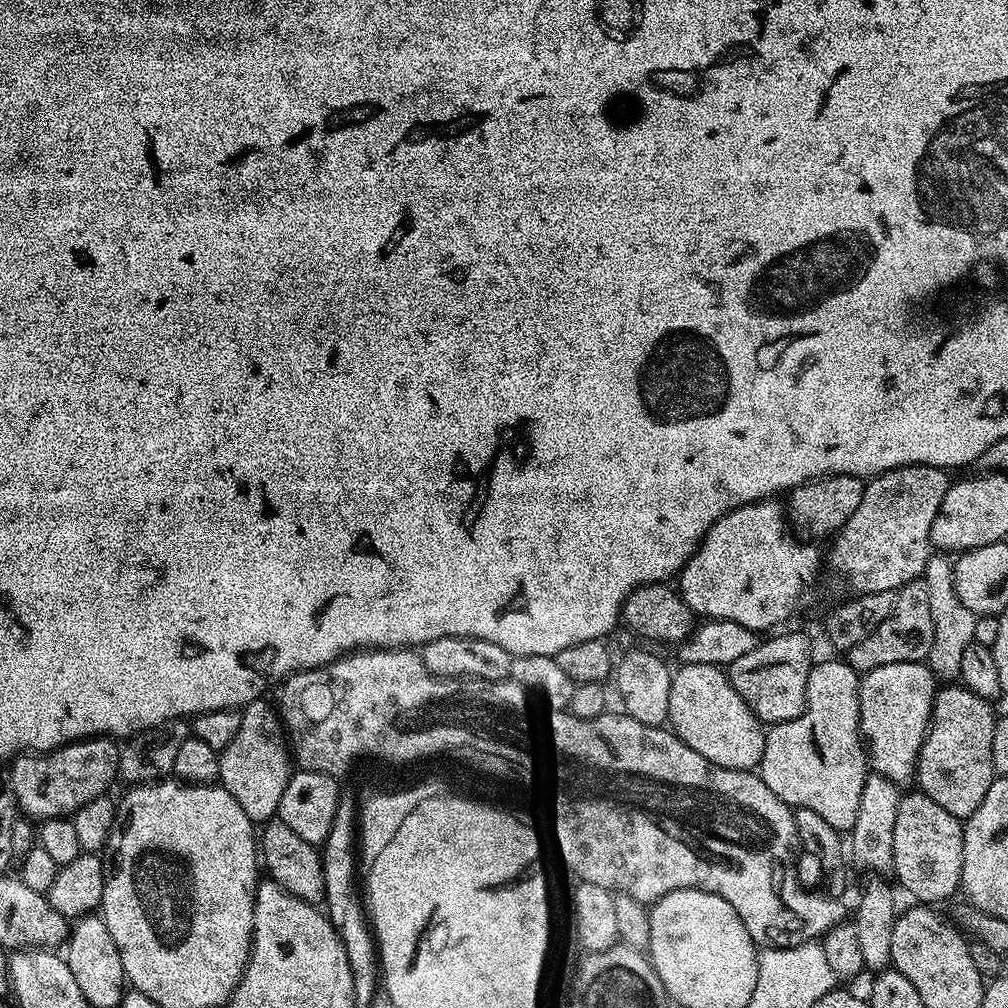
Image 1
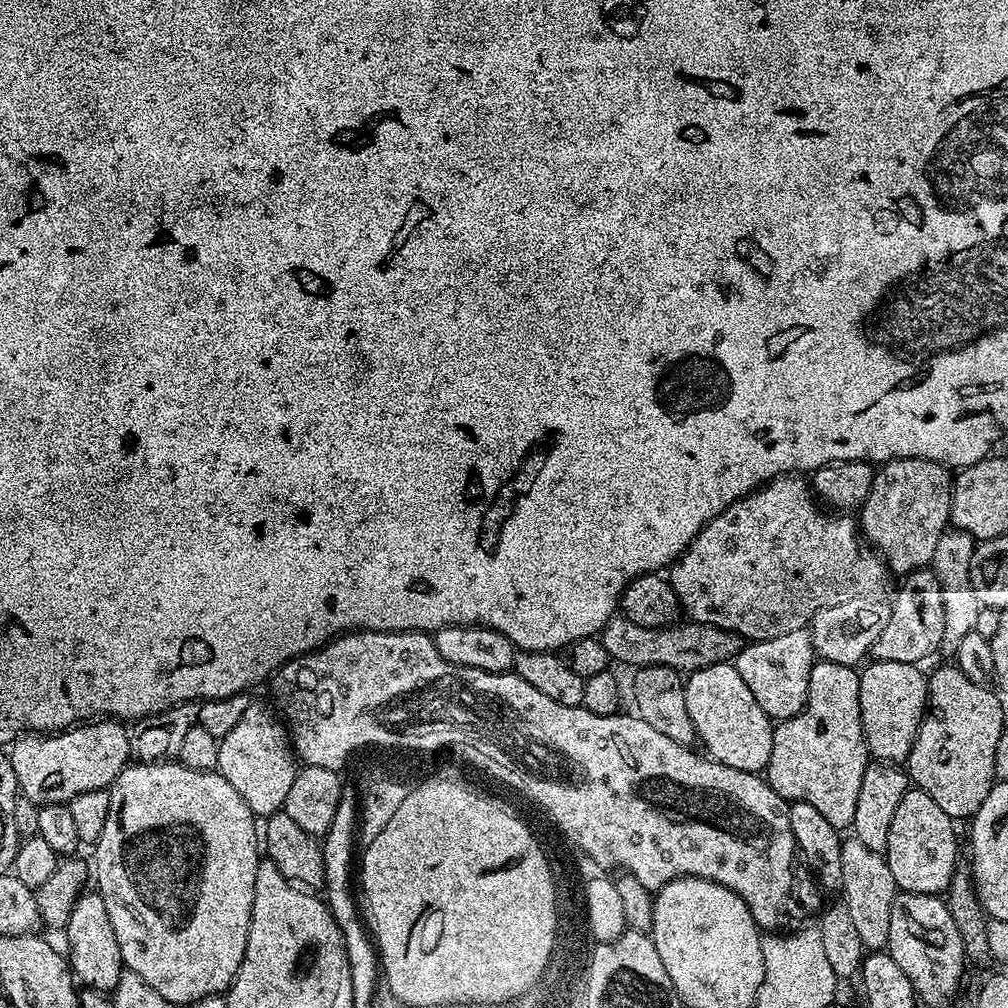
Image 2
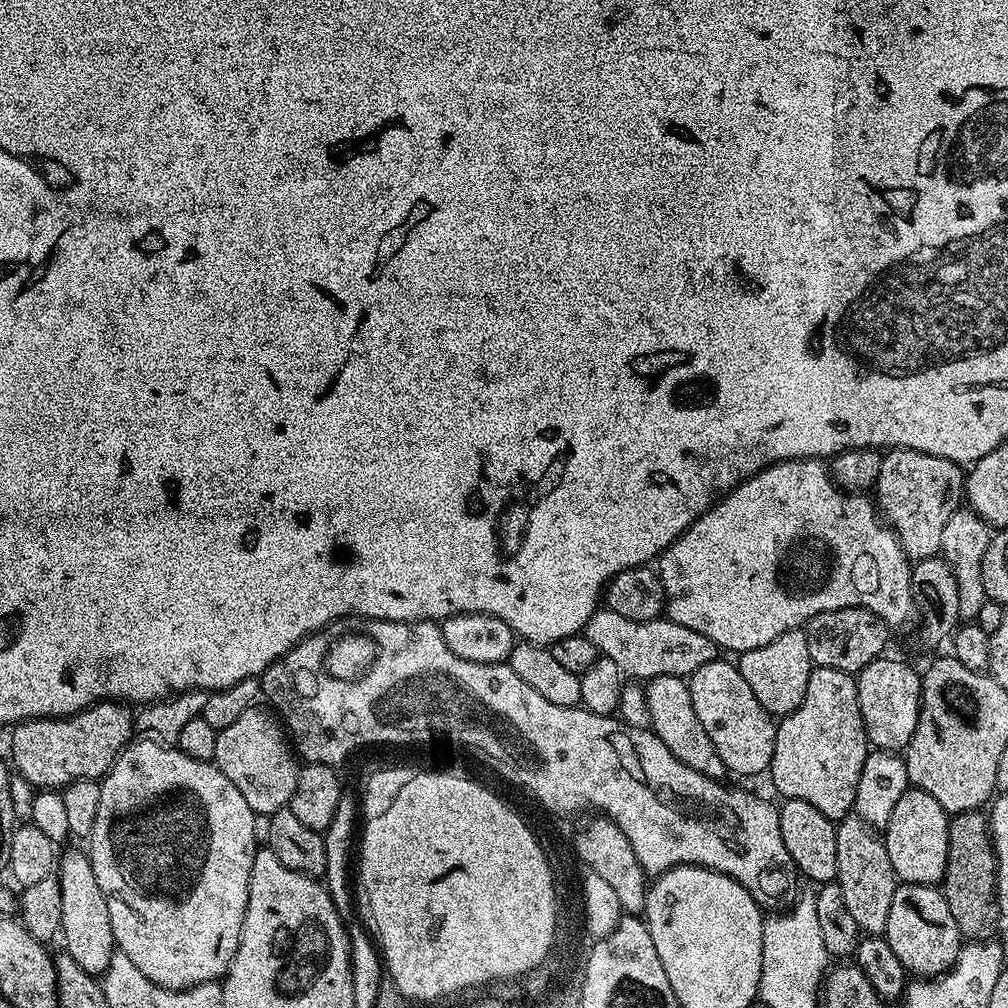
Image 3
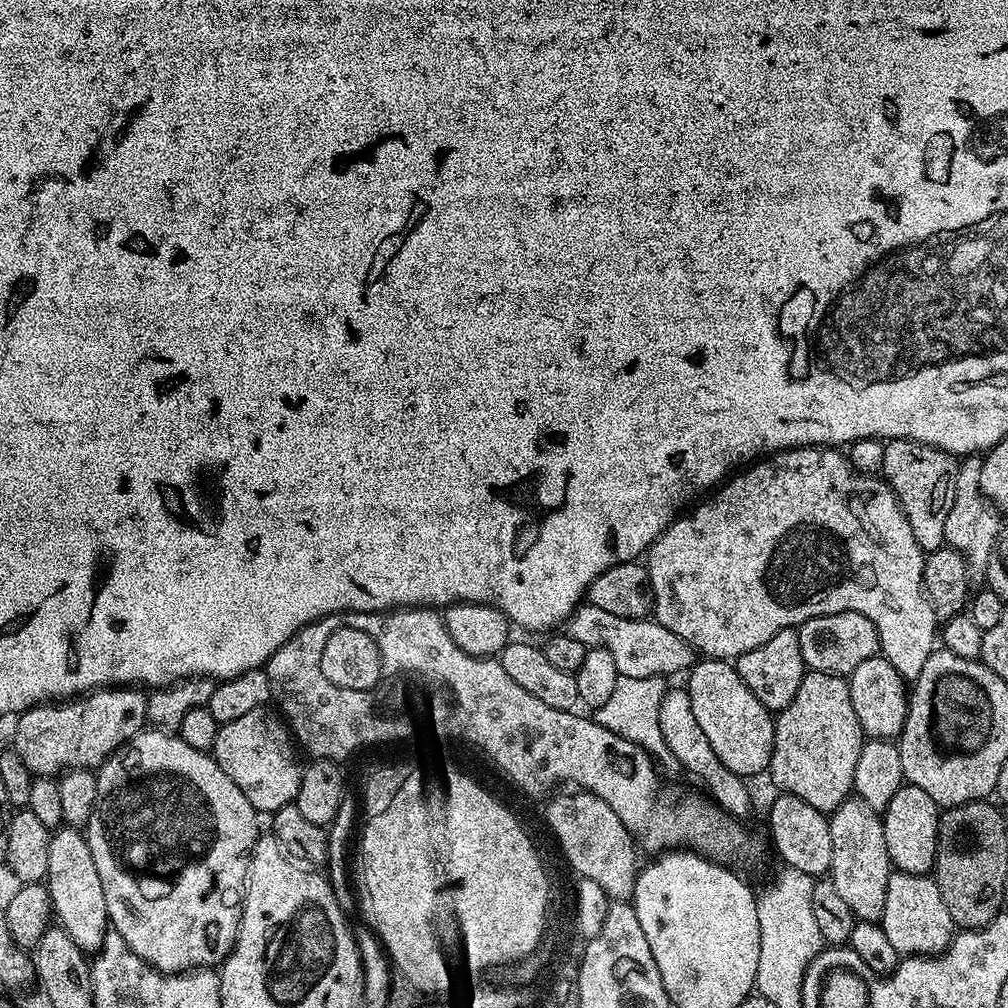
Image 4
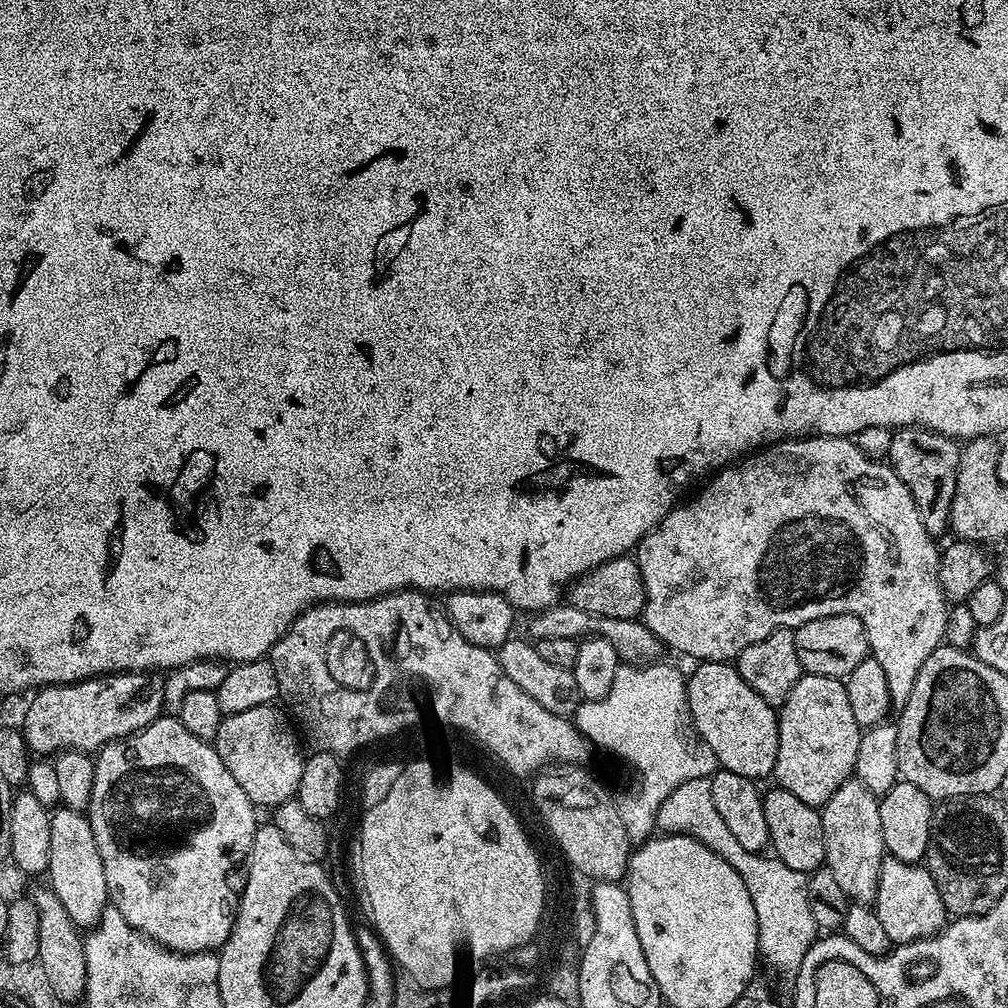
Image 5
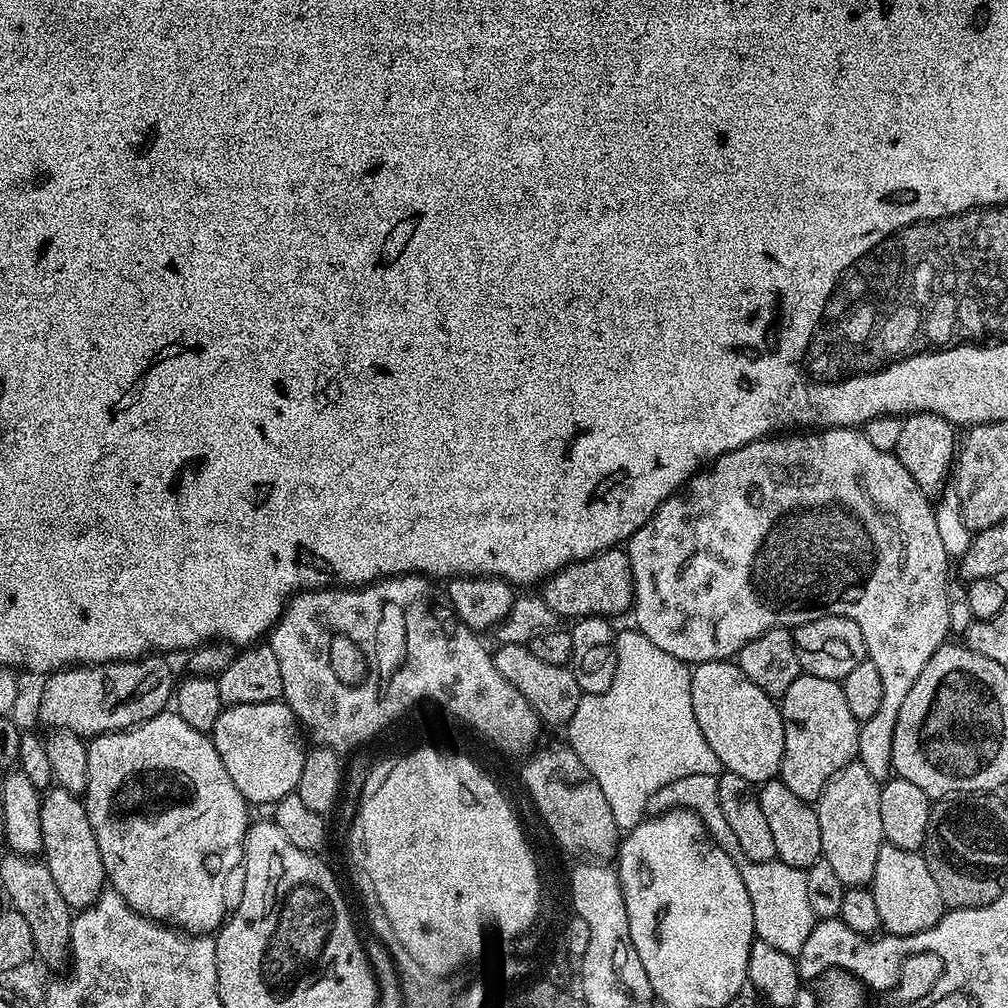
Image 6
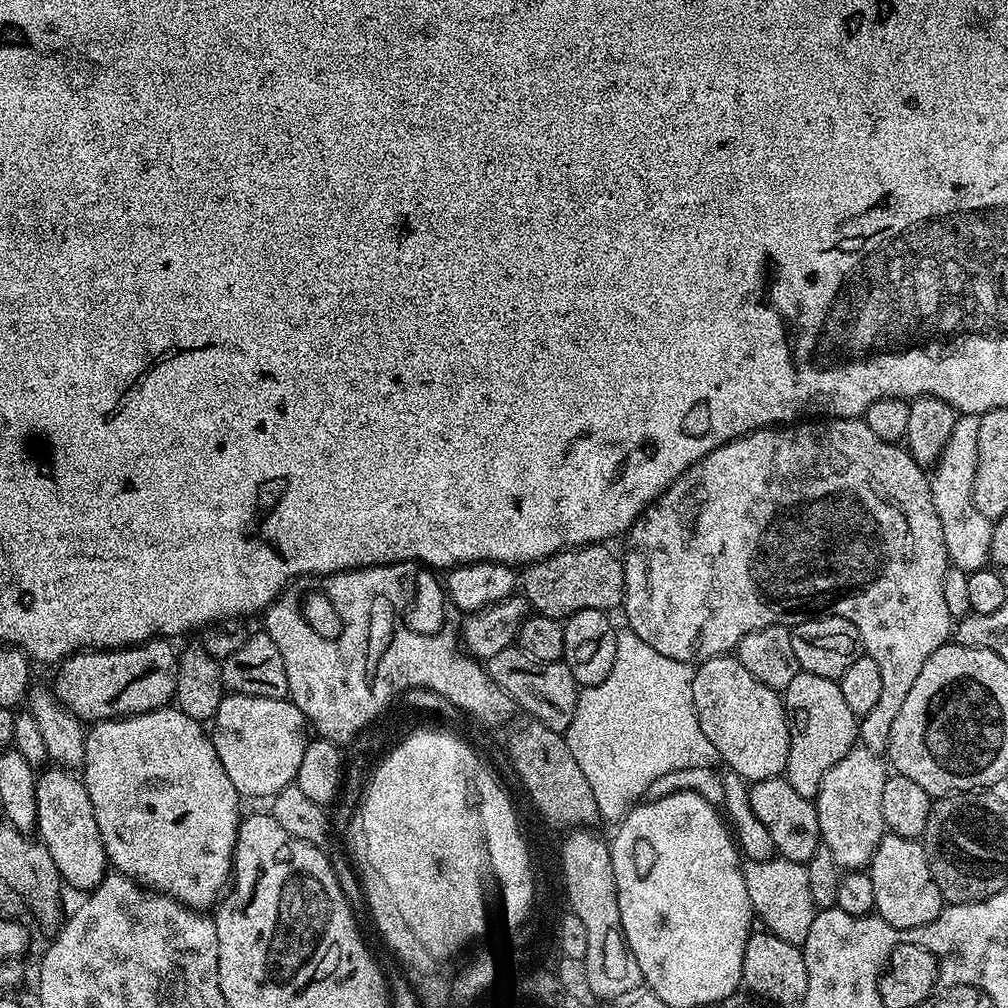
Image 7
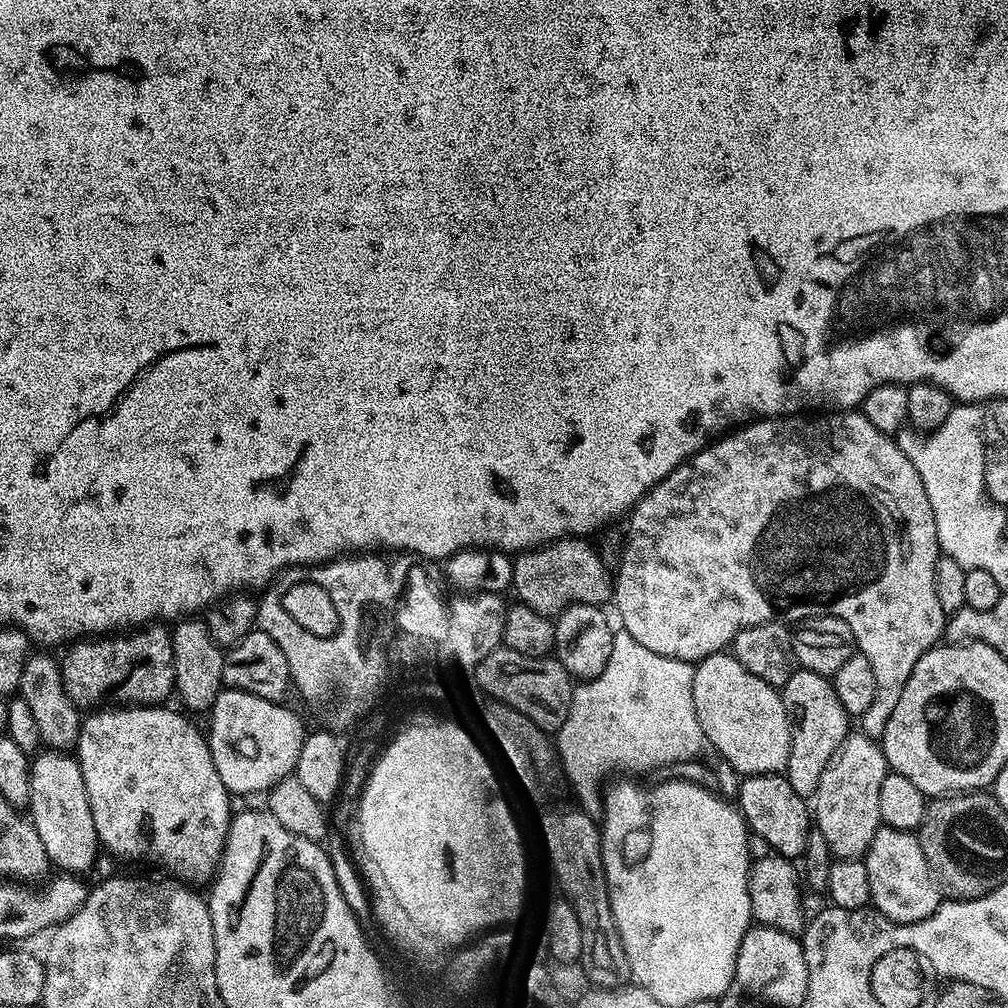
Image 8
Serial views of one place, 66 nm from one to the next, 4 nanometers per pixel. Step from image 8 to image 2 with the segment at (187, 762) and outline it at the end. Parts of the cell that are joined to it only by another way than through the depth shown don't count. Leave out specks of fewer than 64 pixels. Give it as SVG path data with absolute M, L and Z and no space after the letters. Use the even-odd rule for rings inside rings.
M172 760L129 763L128 767L118 774L108 793L110 815L106 818L102 838L98 838L94 845L96 851L94 888L100 893L102 902L106 906L106 914L110 914L110 926L114 926L114 938L118 938L118 950L122 950L125 969L138 974L138 978L142 978L146 986L158 990L158 994L162 994L164 1000L174 1002L178 1006L190 1006L195 1000L227 993L242 966L248 945L254 882L262 859L262 852L258 847L257 817L252 815L250 806L246 806L238 790L234 790L234 786L230 786L230 782L226 782L226 778L221 776L219 771L191 768Z

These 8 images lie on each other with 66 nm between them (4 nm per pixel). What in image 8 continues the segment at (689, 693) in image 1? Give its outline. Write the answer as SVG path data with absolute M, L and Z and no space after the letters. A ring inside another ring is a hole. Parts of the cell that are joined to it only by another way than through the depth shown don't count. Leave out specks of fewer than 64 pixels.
M727 651L716 652L712 656L699 661L695 665L695 672L693 674L693 692L694 692L694 708L697 710L698 721L702 724L702 730L705 731L705 736L708 739L709 745L714 749L720 751L720 756L733 768L734 771L740 772L741 777L746 776L765 776L771 772L777 774L783 773L788 766L788 759L792 753L792 720L788 716L788 711L784 705L783 695L772 685L762 682L762 678L755 676L746 666L742 666L742 662L738 662L736 657L729 654Z

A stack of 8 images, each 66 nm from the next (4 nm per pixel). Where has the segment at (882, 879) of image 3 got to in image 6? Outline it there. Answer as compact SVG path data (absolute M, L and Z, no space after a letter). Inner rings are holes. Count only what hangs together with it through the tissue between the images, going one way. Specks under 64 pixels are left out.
M853 762L838 770L815 801L818 826L822 830L821 857L830 862L834 874L838 874L845 887L869 885L878 862L878 850L886 843L882 830L880 801L881 781L872 777L870 770L859 762Z

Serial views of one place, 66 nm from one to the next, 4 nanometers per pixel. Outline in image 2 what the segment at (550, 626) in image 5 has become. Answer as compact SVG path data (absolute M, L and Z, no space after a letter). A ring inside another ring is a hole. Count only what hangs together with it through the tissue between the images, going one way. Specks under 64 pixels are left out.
M623 614L613 615L599 633L600 645L609 657L620 664L638 668L670 668L681 674L691 674L706 666L729 663L742 647L741 637L709 624L695 622L673 623L666 628L647 628L627 620Z

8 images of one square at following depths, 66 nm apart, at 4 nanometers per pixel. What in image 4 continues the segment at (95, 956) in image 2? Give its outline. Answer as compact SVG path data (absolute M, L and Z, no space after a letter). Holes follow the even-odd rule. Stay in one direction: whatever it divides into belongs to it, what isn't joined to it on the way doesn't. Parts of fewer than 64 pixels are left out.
M61 826L51 833L46 887L59 927L64 928L70 938L74 938L74 946L86 954L99 952L110 931L106 894L102 894L102 881L98 879L98 869L94 867L94 854L90 854L87 835L81 829Z

